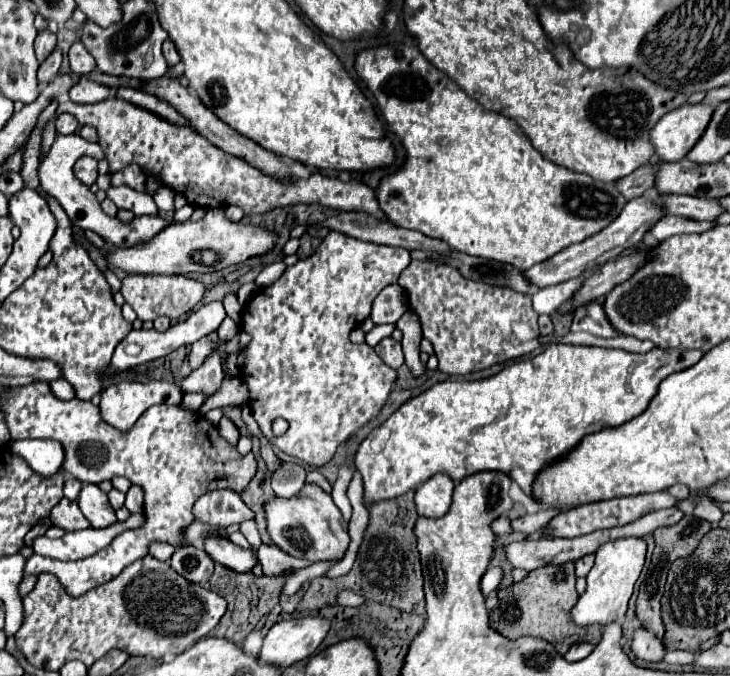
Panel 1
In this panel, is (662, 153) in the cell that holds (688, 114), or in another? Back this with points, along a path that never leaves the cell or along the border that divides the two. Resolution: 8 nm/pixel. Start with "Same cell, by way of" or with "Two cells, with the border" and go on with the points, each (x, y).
Same cell, by way of (670, 151)

